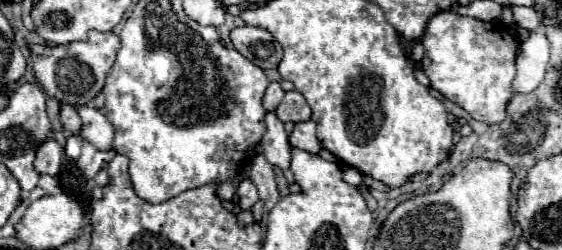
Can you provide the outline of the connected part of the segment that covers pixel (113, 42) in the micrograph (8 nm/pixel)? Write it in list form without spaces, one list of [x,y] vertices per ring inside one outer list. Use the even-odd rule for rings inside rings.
[[[92,30],[92,38],[86,42],[70,42],[54,48],[32,46],[34,74],[38,84],[42,84],[42,88],[46,90],[46,94],[54,96],[64,104],[80,108],[92,102],[92,98],[102,90],[104,78],[112,68],[118,50],[120,50],[120,38],[114,32],[96,32],[96,30]]]

